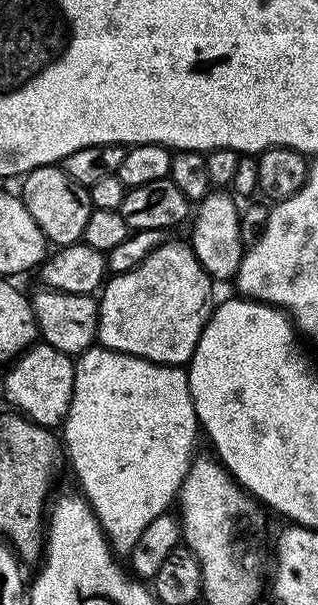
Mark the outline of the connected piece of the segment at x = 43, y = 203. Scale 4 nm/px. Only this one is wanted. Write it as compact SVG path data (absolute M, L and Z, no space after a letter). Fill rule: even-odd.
M60 164L34 168L23 175L21 182L24 183L18 189L18 197L26 204L30 216L34 216L38 228L53 247L69 246L83 239L86 220L90 220L94 209L87 186L78 184L78 180L70 180Z

